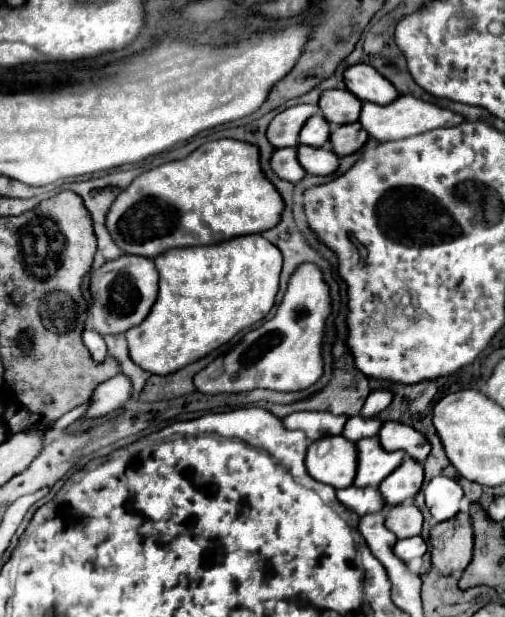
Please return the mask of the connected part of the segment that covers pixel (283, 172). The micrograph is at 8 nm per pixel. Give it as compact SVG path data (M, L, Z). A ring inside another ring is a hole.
M297 146L277 150L271 158L271 166L279 178L289 180L289 182L301 182L307 176L305 168L301 168L297 160Z

